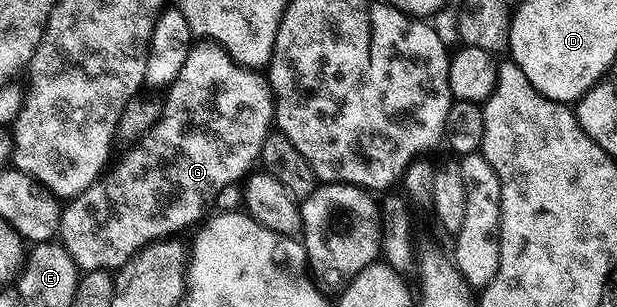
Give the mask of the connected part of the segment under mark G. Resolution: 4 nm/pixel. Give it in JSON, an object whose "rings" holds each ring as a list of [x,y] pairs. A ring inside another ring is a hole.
{"rings":[[[210,40],[192,45],[177,80],[166,87],[167,98],[162,99],[163,110],[153,128],[128,149],[131,151],[116,166],[114,163],[94,184],[85,188],[85,192],[63,206],[58,237],[80,271],[118,271],[149,243],[178,235],[178,230],[186,226],[202,223],[217,192],[221,192],[225,184],[246,179],[254,167],[251,165],[259,162],[261,144],[272,129],[275,116],[270,81],[259,74],[262,73],[258,69],[233,61]]]}

